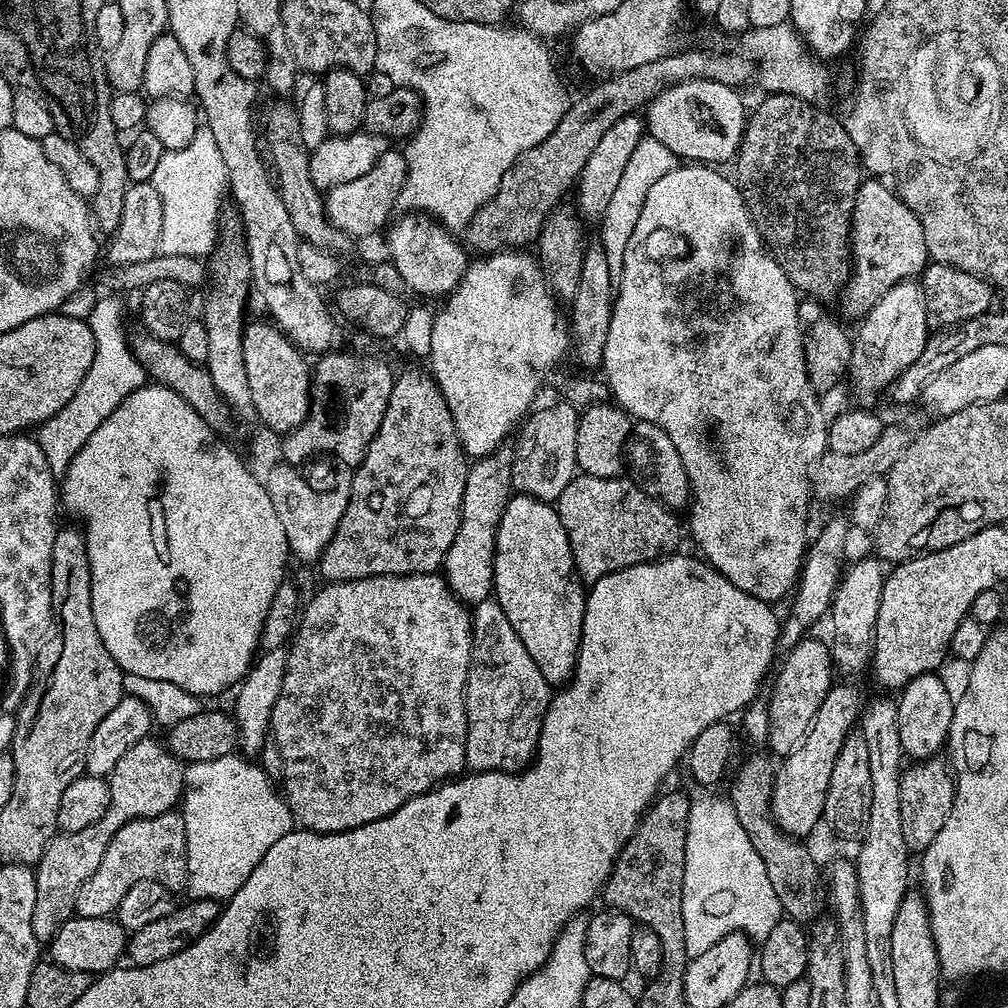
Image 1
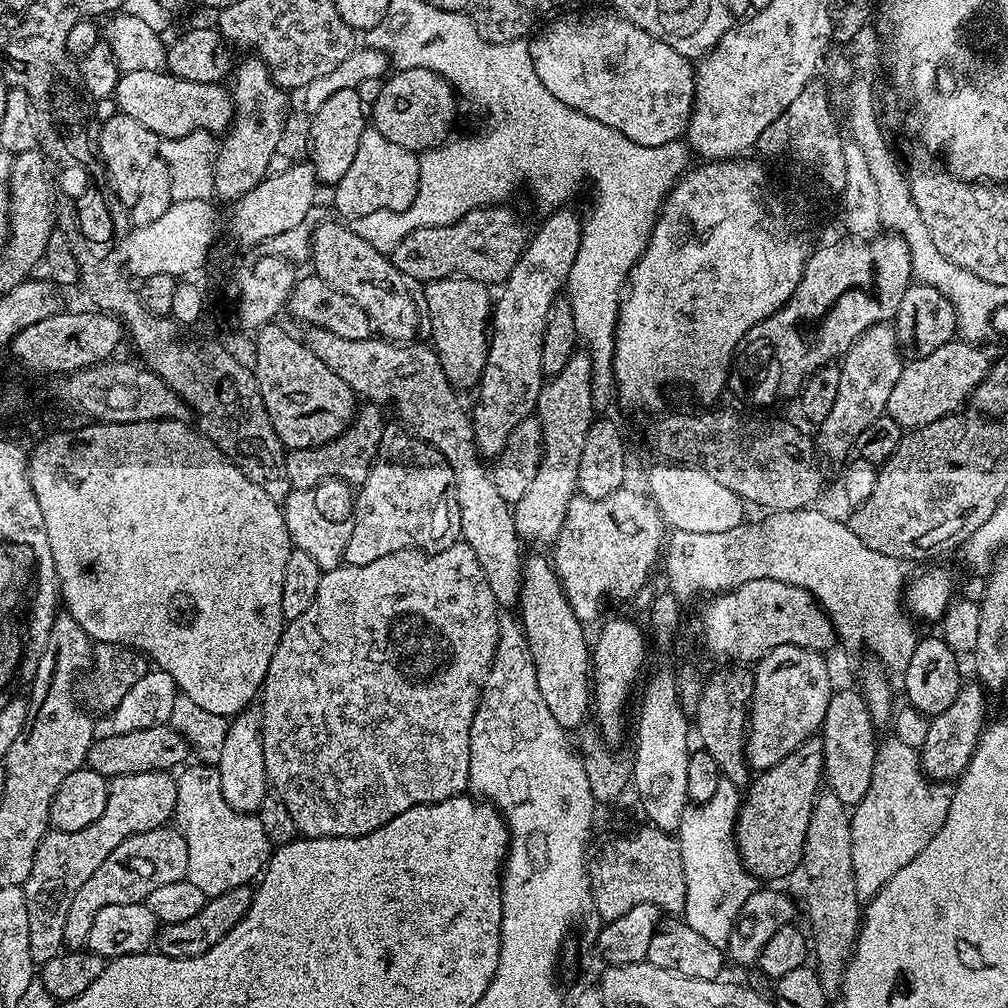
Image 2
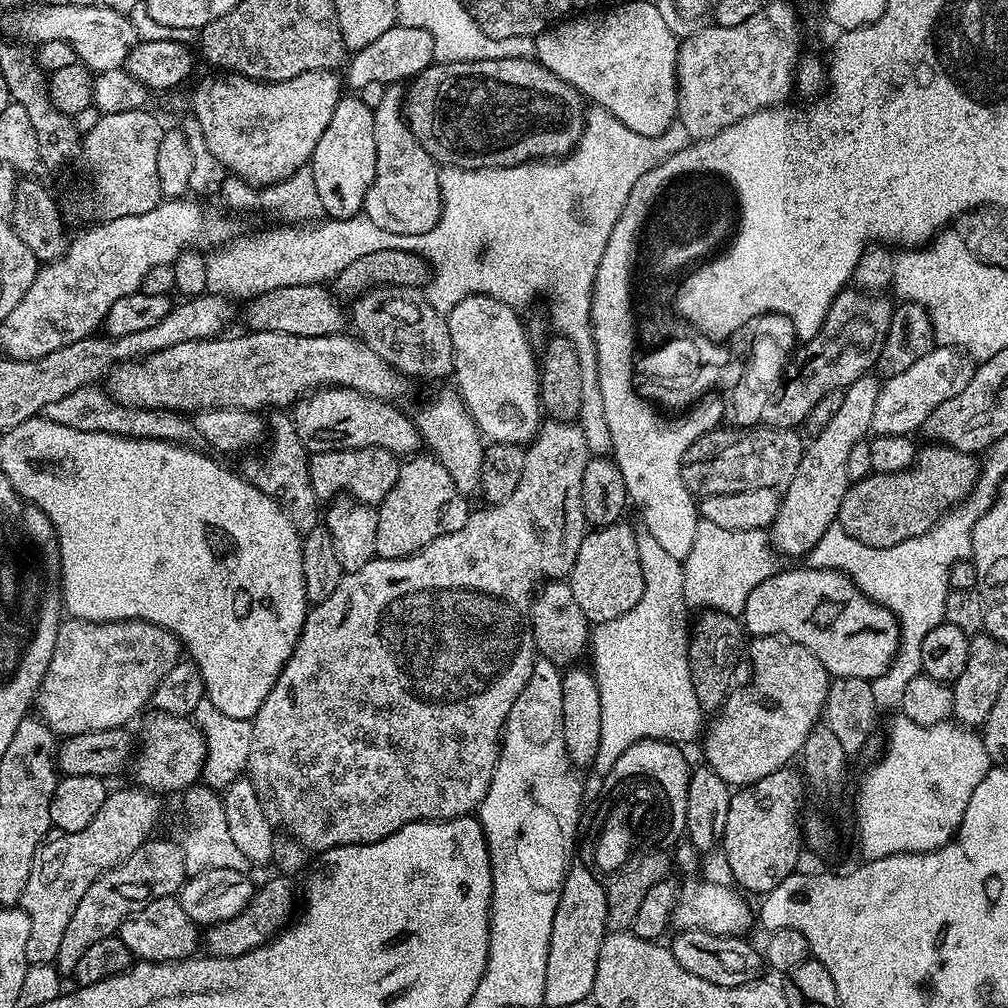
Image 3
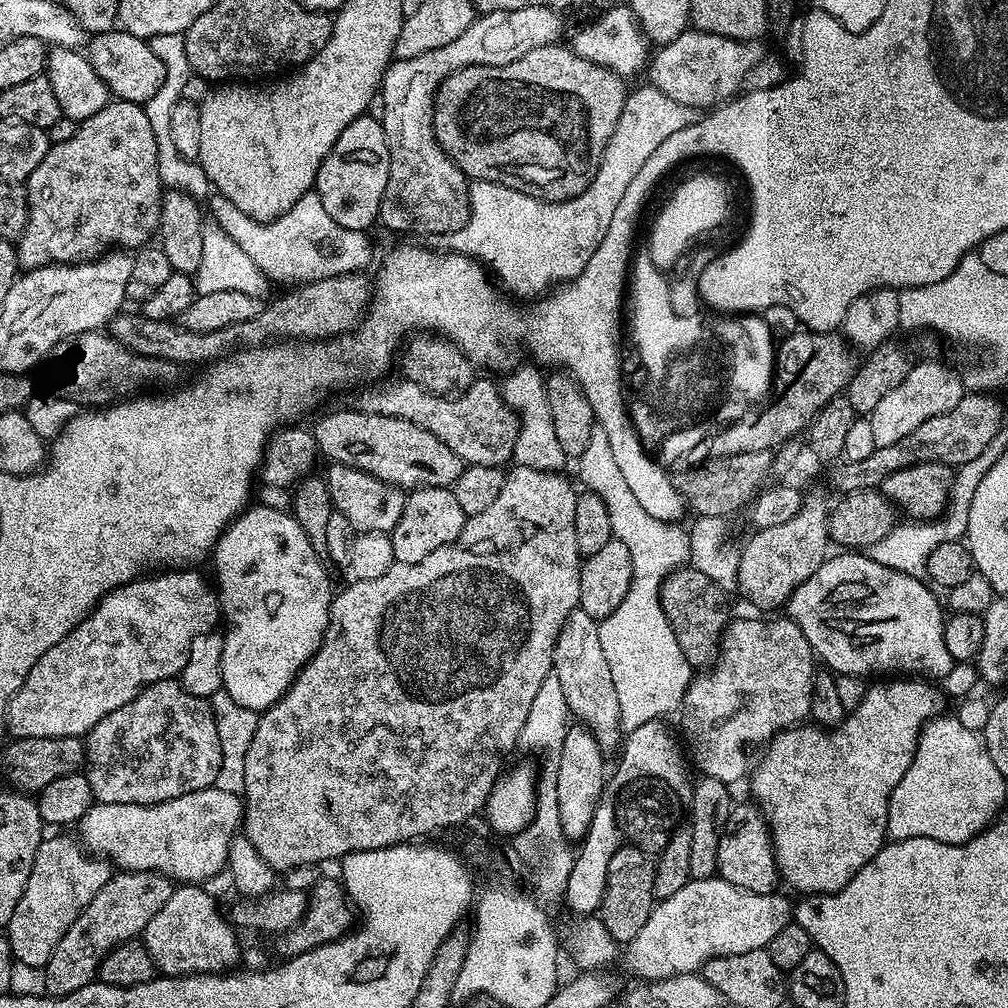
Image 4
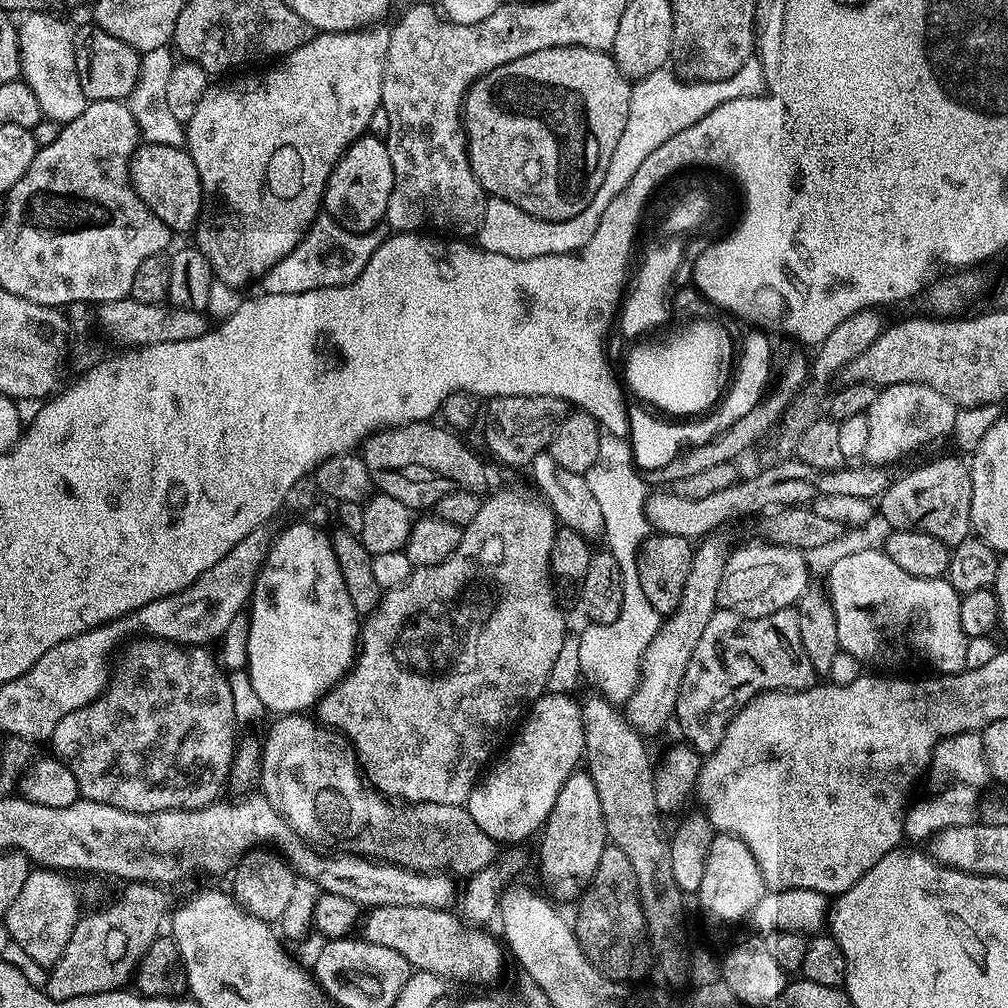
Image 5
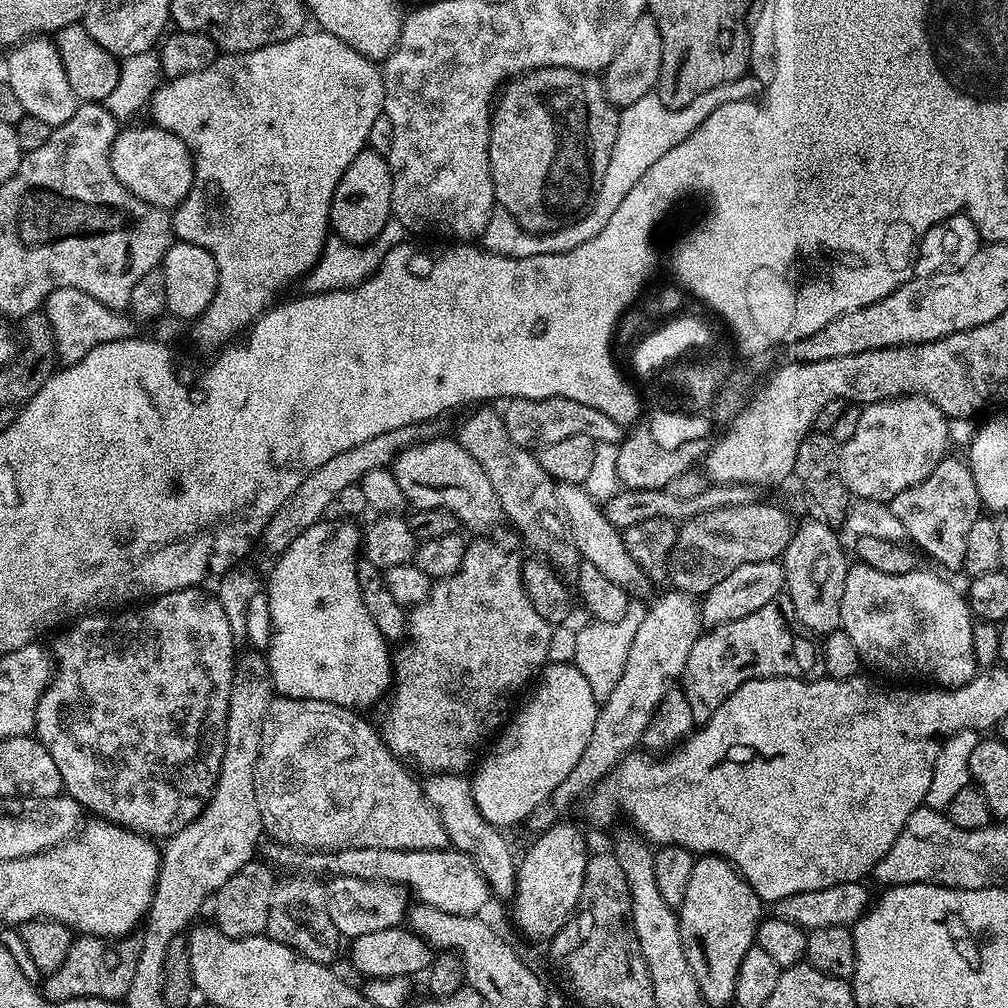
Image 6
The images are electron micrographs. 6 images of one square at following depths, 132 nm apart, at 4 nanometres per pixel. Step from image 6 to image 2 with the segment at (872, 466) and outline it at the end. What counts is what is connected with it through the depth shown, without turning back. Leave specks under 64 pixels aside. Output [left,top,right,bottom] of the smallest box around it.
[886,338,990,430]

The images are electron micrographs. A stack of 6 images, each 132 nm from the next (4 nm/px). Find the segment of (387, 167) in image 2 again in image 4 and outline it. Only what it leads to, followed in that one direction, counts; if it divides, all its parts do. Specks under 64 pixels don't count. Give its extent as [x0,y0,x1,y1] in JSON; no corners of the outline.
[380,6,564,238]

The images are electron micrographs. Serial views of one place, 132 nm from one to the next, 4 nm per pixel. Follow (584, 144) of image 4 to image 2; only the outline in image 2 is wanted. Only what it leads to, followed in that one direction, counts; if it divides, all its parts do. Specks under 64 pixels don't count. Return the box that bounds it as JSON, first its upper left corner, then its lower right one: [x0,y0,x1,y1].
[370,68,458,154]

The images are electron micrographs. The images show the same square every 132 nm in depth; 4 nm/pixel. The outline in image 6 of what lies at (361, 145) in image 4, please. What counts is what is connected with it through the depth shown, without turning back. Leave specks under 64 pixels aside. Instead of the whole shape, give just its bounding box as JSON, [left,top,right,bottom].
[330,150,392,244]

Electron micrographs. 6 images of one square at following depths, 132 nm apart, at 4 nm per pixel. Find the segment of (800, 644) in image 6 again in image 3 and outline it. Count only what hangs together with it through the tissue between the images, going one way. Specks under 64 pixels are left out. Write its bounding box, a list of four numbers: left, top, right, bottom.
[702,636,830,786]

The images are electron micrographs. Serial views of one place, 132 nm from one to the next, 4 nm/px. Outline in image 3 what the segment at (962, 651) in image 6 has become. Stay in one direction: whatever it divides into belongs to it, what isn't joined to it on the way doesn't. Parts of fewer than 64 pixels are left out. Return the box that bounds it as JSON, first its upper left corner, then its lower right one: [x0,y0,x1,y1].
[742,568,900,681]

